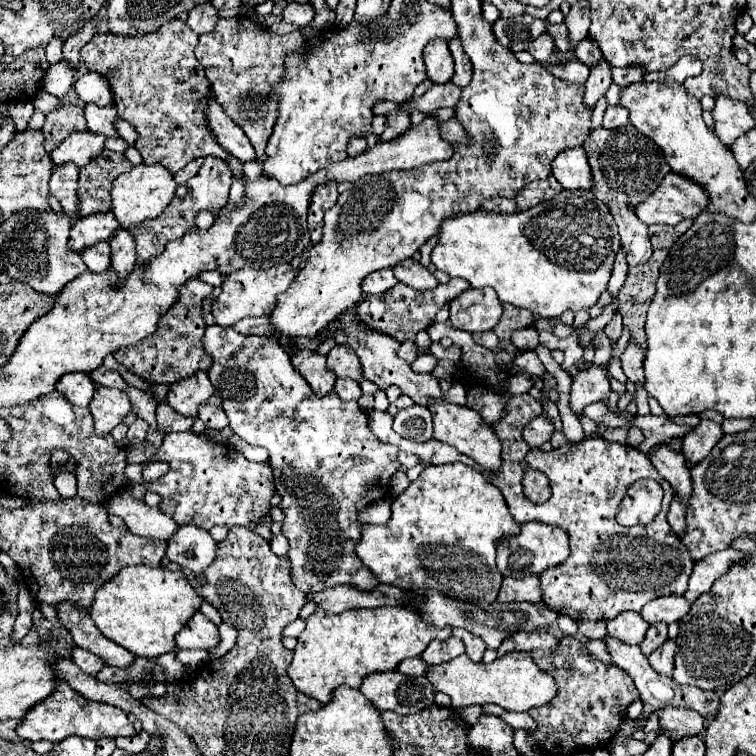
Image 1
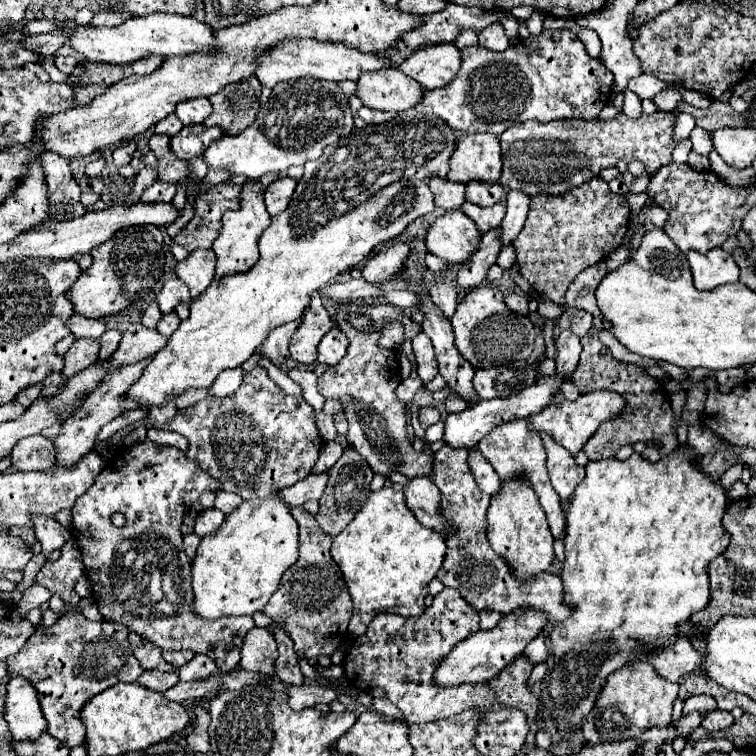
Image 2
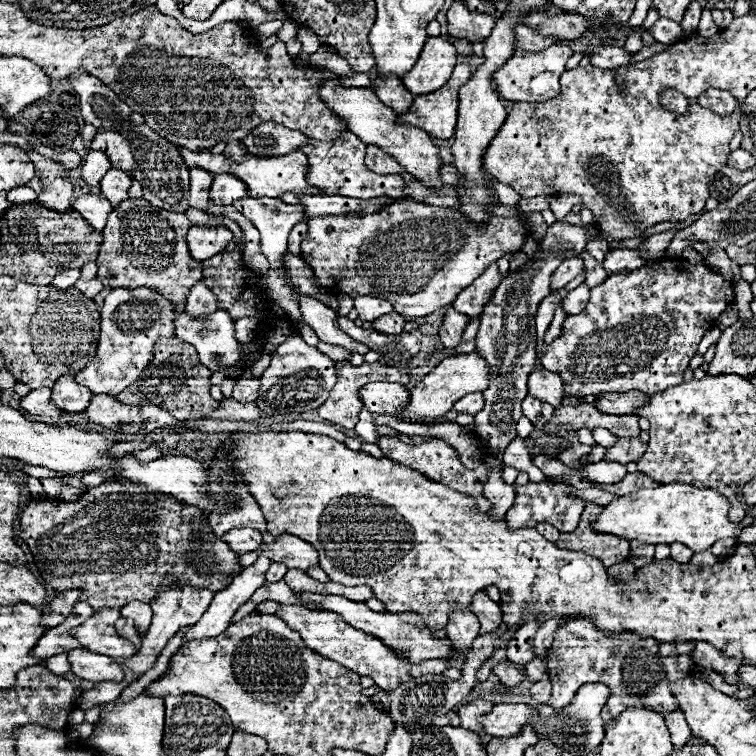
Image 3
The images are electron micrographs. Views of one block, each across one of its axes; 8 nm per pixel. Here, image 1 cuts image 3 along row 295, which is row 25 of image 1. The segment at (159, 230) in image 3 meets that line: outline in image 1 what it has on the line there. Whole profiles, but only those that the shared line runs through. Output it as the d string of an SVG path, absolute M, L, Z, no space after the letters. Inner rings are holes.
M180 18L166 22L160 30L144 36L118 36L112 32L96 34L80 56L88 72L102 74L112 88L118 116L128 120L140 134L136 148L144 164L160 164L172 174L182 170L188 162L204 156L218 156L232 164L234 176L242 176L242 162L228 156L206 128L204 100L210 92L208 78L202 64L194 56L198 34Z

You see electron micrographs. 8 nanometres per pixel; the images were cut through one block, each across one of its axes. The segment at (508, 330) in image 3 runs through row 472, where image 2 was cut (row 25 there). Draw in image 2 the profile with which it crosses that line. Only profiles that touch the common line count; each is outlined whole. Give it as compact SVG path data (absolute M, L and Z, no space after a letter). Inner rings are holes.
M494 22L492 26L484 28L480 34L478 34L478 44L488 48L488 50L494 50L494 52L504 52L510 44L504 28L500 22Z

